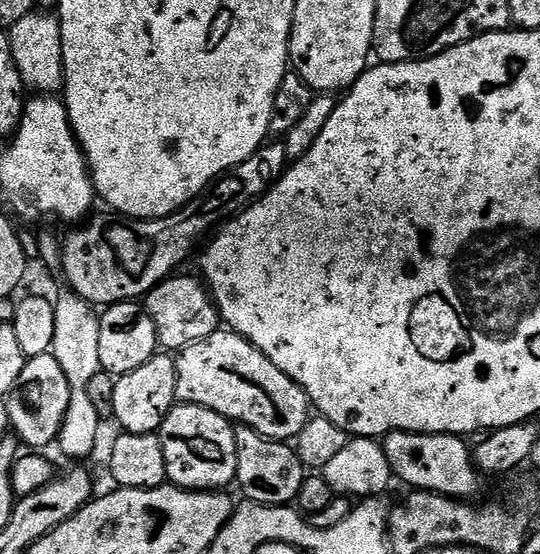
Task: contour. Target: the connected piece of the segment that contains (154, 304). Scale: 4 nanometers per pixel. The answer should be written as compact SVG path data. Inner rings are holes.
M180 277L164 279L142 299L144 311L148 313L150 320L154 320L159 345L168 352L185 350L190 344L210 336L222 326L216 301L213 300L207 285L199 277Z

